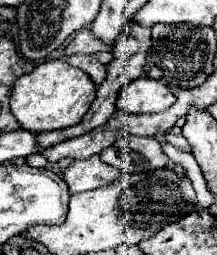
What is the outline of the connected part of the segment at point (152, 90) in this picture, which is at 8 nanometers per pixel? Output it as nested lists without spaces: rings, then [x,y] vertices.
[[[139,77],[119,95],[117,109],[123,113],[161,113],[175,103],[175,95],[163,81]]]

